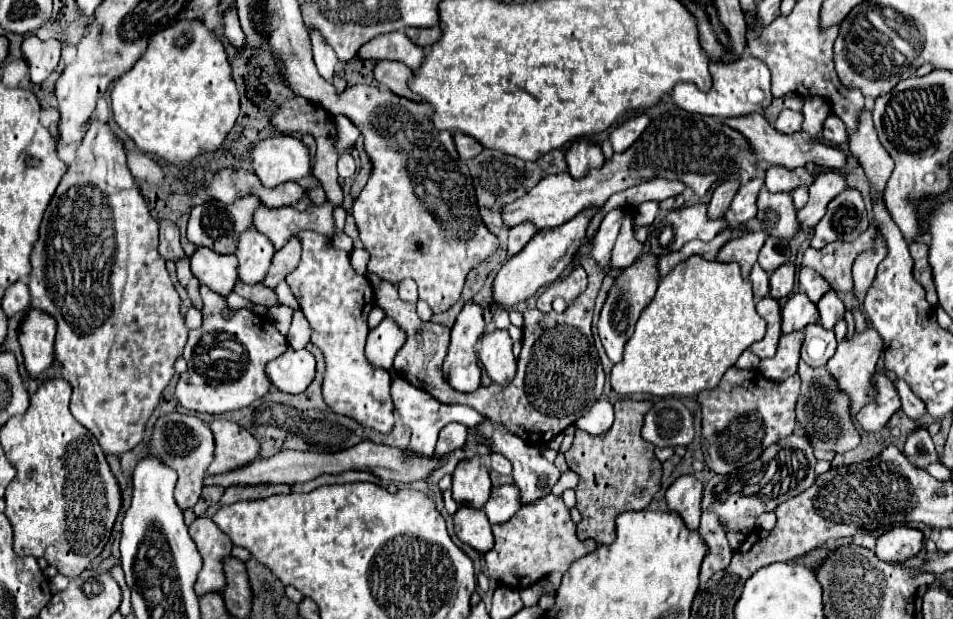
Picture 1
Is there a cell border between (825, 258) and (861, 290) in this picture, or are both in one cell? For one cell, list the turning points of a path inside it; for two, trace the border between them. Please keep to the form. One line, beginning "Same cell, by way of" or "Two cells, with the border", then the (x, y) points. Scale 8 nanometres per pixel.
Two cells, with the border (853, 291), (853, 264), (855, 263), (857, 256), (860, 256), (863, 252), (874, 250), (874, 245), (876, 244), (876, 239), (879, 234)

